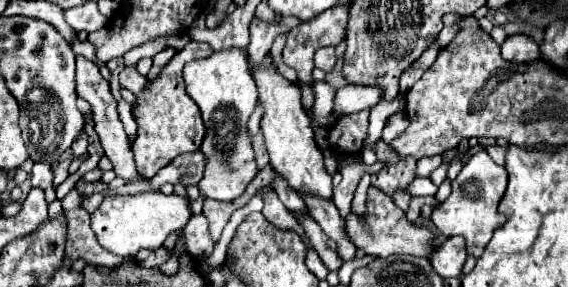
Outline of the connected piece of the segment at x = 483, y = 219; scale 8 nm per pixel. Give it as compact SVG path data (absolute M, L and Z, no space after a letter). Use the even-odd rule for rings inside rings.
M479 151L463 165L461 173L453 181L451 195L439 207L433 209L431 221L447 237L453 237L453 235L465 237L467 255L479 257L483 253L485 245L489 243L489 239L493 237L493 231L505 221L505 217L497 211L497 205L499 205L505 189L507 189L507 171L505 171L505 167L497 165L487 155L487 151Z

